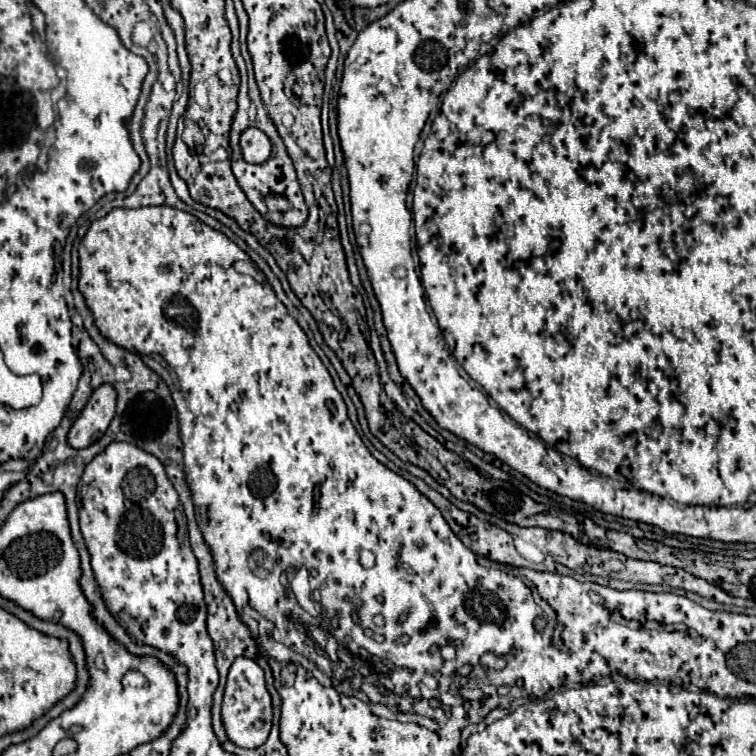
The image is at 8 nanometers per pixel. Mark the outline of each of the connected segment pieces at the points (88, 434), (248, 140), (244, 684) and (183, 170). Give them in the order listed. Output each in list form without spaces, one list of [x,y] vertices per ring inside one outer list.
[[[110,383],[100,385],[92,393],[90,401],[86,403],[80,417],[74,421],[74,425],[68,433],[68,443],[74,449],[88,447],[106,433],[106,429],[116,413],[116,397],[118,397],[118,393]]]
[[[250,127],[240,137],[242,155],[248,163],[264,163],[272,153],[270,139],[256,127]]]
[[[238,657],[232,663],[226,691],[224,691],[222,715],[224,715],[224,725],[228,729],[228,737],[232,739],[232,743],[246,749],[254,749],[266,741],[272,725],[272,697],[266,689],[264,671],[254,659]]]
[[[184,121],[178,123],[178,137],[174,143],[174,165],[178,169],[178,175],[190,185],[190,195],[194,201],[200,201],[200,191],[198,187],[194,187],[194,179],[196,179],[196,171],[200,171],[200,163],[198,163],[198,155],[190,153],[186,143],[182,141],[182,129],[184,129]]]

